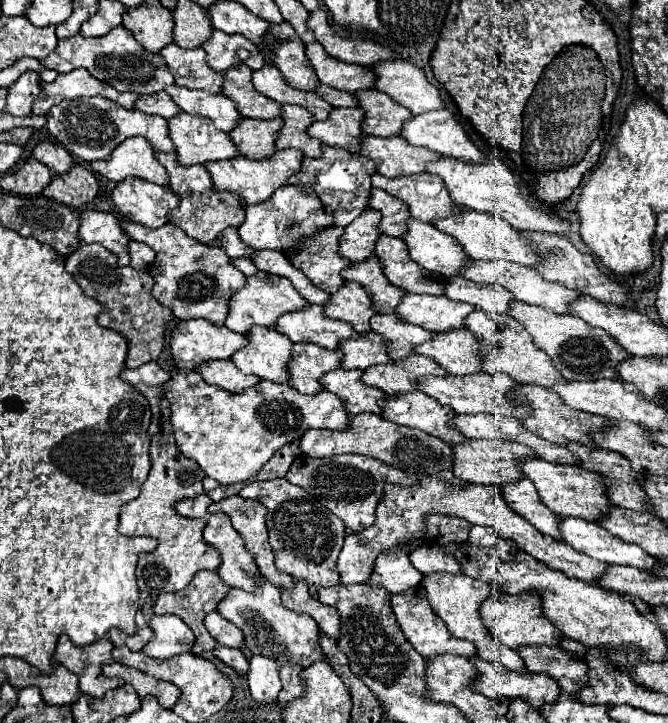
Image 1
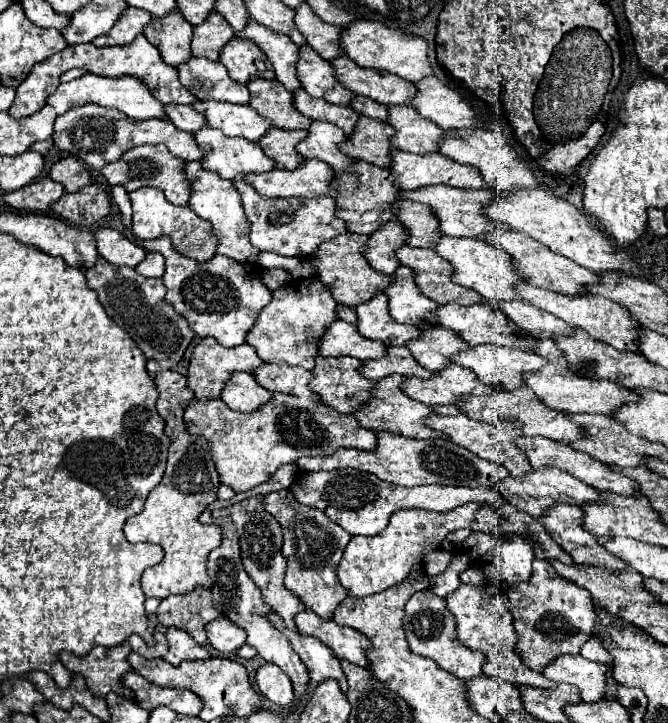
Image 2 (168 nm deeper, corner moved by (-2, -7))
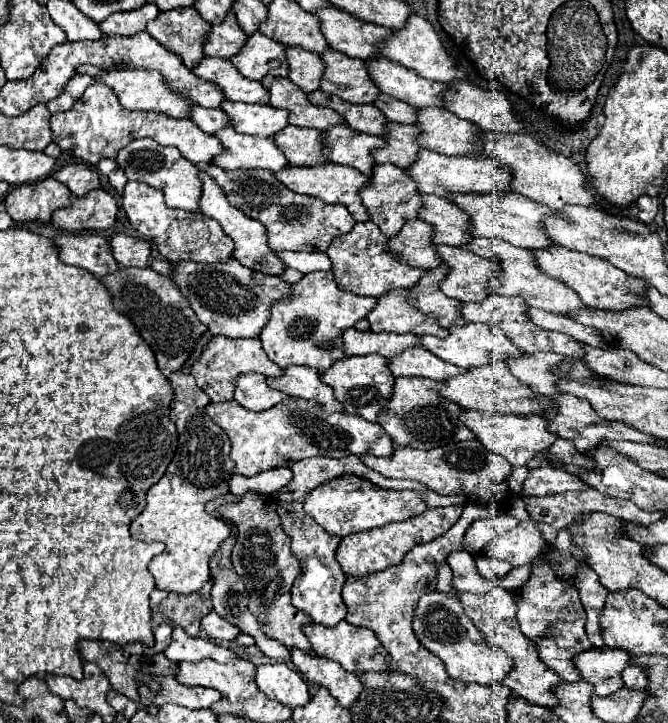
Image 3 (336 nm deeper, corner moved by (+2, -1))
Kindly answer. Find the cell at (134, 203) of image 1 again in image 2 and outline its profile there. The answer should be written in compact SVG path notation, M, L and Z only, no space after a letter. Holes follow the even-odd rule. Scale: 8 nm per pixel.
M140 188L130 194L132 200L132 232L140 240L156 240L168 236L174 244L174 250L192 258L192 260L210 260L216 256L218 238L212 232L212 224L196 216L188 206L172 206L164 200L164 194L158 188Z

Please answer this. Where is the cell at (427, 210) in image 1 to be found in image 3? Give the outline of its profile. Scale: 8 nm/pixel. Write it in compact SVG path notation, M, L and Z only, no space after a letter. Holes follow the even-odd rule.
M508 192L508 194L452 194L448 198L452 204L456 204L460 210L464 210L468 218L468 232L472 236L486 236L486 238L498 238L506 240L514 246L522 248L546 248L552 246L552 242L546 238L540 220L550 212L550 208L532 202L530 198Z

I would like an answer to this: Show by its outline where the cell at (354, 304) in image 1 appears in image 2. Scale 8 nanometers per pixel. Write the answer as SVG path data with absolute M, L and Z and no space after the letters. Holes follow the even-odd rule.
M380 292L368 302L356 306L358 314L358 332L372 340L384 340L386 344L394 342L394 346L406 346L410 340L420 336L420 328L412 324L396 322L388 312L388 296Z

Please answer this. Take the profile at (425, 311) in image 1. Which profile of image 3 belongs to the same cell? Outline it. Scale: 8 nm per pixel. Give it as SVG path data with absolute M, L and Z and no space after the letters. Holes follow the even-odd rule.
M490 294L488 298L484 298L482 302L464 302L460 306L462 318L466 322L482 322L486 326L500 326L500 330L504 330L504 334L508 334L508 338L512 338L512 342L516 342L516 346L520 346L520 350L534 354L534 352L556 352L562 356L570 356L570 358L582 358L584 350L582 344L576 342L572 336L560 334L560 332L548 332L542 330L538 326L534 326L528 318L526 318L526 310L528 304L522 298L506 298L500 294Z

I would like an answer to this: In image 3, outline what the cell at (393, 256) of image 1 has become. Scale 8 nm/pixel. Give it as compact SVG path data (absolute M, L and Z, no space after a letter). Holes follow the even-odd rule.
M434 246L434 250L448 264L448 276L440 282L444 294L460 302L478 302L492 294L490 280L498 274L496 260L484 260L464 248L452 246Z

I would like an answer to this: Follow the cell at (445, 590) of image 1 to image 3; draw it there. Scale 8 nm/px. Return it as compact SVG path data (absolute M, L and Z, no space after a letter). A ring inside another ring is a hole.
M494 586L488 594L472 594L472 592L462 592L460 594L460 602L464 606L464 612L466 616L476 624L476 628L484 634L486 642L490 646L498 646L502 648L506 654L510 654L514 658L514 666L512 670L506 674L504 678L504 686L508 686L514 694L520 694L524 696L526 700L530 700L532 704L540 704L540 706L554 706L556 704L556 698L552 694L552 688L556 684L562 682L562 678L552 672L550 668L546 668L540 658L538 658L538 652L534 648L534 642L528 640L522 632L520 632L520 626L518 626L518 620L516 620L516 602L512 598L512 594L500 586Z

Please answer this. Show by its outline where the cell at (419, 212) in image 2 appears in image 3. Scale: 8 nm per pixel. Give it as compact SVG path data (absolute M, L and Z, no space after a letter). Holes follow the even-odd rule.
M422 196L418 218L434 226L432 230L434 244L464 246L472 238L472 234L466 228L468 216L458 206L448 202L446 198Z

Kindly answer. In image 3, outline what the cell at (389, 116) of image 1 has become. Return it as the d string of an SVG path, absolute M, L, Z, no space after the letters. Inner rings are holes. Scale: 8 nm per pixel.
M418 108L418 146L448 156L478 156L478 128L444 108Z

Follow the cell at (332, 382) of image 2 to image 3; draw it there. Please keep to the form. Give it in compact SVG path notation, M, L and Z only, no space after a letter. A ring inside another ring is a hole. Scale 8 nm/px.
M370 354L370 356L348 356L336 360L334 366L330 366L326 372L320 374L320 382L328 384L334 390L334 396L344 406L344 412L358 414L368 422L376 422L380 408L388 402L392 394L394 376L388 370L388 360L384 356Z

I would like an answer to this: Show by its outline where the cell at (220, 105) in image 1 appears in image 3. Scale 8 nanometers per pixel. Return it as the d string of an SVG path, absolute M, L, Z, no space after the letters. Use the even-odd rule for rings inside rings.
M224 100L220 110L228 114L230 126L242 134L270 138L288 126L288 110L278 110L268 104L244 104Z

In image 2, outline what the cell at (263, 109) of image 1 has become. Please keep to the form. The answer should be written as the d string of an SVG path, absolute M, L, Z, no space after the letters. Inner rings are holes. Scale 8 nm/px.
M252 78L248 82L248 90L252 92L250 106L264 118L272 120L274 128L282 130L308 130L314 122L308 116L302 116L292 106L292 94L278 80Z

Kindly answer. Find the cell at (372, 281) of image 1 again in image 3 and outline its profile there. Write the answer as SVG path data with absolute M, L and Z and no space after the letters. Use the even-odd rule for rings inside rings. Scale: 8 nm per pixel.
M440 264L432 270L426 270L424 278L420 278L420 282L416 282L416 286L412 286L408 300L412 302L412 306L416 306L416 310L434 318L438 322L438 326L442 326L442 328L450 328L454 324L462 326L466 322L458 312L460 302L454 298L448 298L438 288L440 280L446 274L448 274L448 264Z

